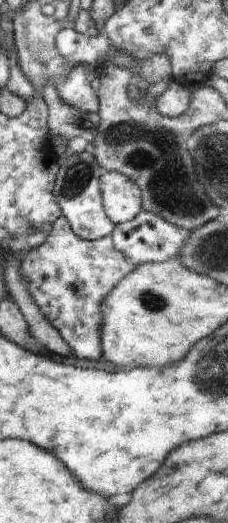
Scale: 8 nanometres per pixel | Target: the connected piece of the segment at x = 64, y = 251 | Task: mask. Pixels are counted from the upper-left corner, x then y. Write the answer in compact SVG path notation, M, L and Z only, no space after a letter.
M64 215L57 218L46 242L26 253L21 264L21 271L29 282L29 289L34 302L42 311L45 319L60 333L74 356L76 358L86 358L86 360L99 360L102 356L102 301L120 282L120 279L124 278L133 268L134 264L128 262L125 255L114 248L112 235L95 241L84 240L74 234L68 219Z

